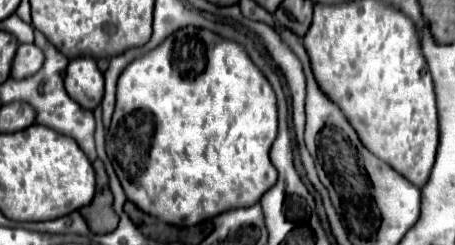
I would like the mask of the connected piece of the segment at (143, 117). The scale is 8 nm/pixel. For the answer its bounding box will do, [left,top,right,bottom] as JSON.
[105,26,277,226]

